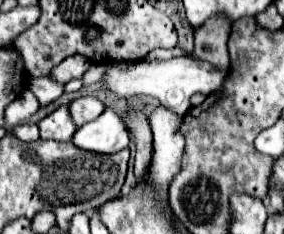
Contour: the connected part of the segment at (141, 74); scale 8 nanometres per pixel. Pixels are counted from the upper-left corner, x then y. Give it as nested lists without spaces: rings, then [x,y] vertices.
[[[181,56],[181,58],[171,58],[171,60],[157,60],[157,62],[131,62],[129,70],[119,70],[117,66],[111,68],[111,72],[105,74],[103,82],[107,84],[109,90],[113,90],[117,96],[153,96],[157,98],[165,108],[177,112],[177,114],[187,114],[189,110],[189,98],[195,92],[201,92],[205,96],[221,90],[227,72],[215,68],[213,64],[191,58],[191,56]]]

